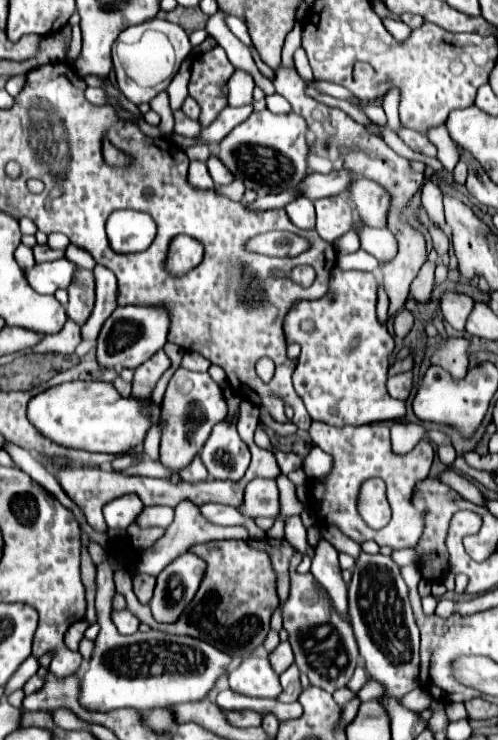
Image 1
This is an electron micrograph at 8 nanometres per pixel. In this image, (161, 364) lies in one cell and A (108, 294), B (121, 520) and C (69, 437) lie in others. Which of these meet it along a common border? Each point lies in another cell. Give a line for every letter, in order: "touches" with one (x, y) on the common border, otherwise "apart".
A: apart
B: apart
C: touches (140, 396)

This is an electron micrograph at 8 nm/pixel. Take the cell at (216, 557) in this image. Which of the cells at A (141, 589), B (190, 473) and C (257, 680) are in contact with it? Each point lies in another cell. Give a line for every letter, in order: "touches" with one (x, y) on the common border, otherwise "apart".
A: touches (142, 602)
B: apart
C: touches (246, 657)

